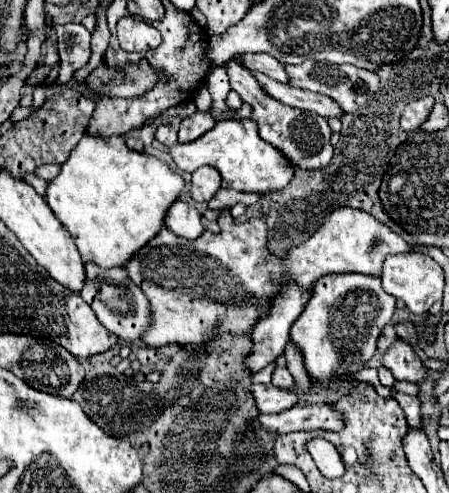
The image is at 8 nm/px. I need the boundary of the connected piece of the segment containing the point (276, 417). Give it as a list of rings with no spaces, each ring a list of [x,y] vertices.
[[[312,403],[312,405],[294,405],[282,413],[260,415],[262,425],[274,433],[284,435],[292,431],[342,431],[344,417],[334,409],[332,403]]]

